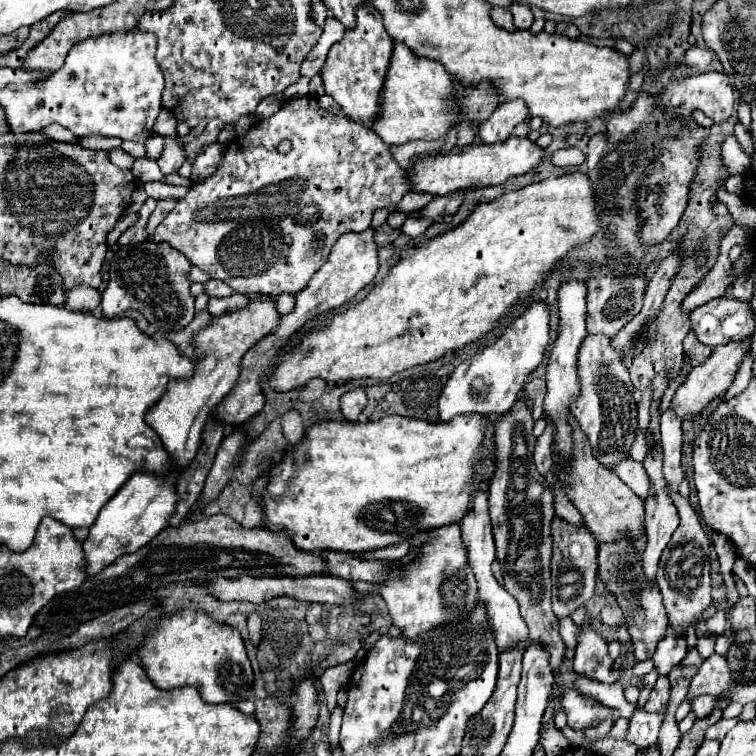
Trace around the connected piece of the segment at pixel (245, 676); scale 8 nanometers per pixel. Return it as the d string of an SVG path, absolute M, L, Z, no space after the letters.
M185 609L161 619L143 641L137 653L143 669L159 689L175 689L191 685L207 703L239 705L251 697L253 669L245 653L243 639L237 629L221 625L203 611Z

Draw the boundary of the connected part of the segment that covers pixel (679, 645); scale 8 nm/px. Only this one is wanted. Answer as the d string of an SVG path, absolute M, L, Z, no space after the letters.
M669 627L665 639L659 641L655 655L653 655L655 671L659 673L659 677L669 675L671 669L681 663L685 653L687 653L687 641L683 637L675 637L675 631Z

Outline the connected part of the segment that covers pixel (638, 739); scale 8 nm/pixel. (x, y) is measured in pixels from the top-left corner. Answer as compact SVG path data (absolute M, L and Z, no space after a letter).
M635 709L633 717L629 719L629 727L627 727L625 739L627 739L629 743L637 745L639 749L647 749L647 747L655 745L655 743L657 743L657 733L659 733L659 727L661 727L661 721L663 721L663 713L665 713L665 709L663 709L661 713L655 713L655 715L653 715L653 713L647 713L647 711L643 711L643 709Z

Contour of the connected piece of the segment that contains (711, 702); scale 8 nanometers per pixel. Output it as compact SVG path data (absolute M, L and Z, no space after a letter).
M699 695L699 697L695 697L695 699L691 701L691 707L693 707L697 719L709 717L709 715L711 715L711 709L715 709L715 701L717 701L717 699L711 697L711 695Z

